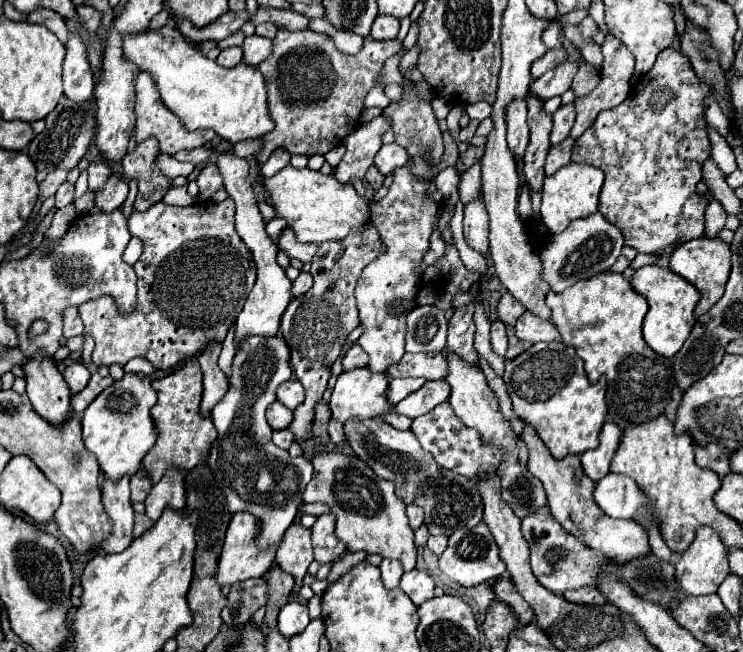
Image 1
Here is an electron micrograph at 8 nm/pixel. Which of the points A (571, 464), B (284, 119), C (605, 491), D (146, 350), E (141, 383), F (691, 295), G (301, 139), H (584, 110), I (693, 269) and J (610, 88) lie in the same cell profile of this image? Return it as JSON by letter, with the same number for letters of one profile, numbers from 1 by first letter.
{"A":1,"B":2,"C":3,"D":4,"E":5,"F":6,"G":2,"H":7,"I":8,"J":7}

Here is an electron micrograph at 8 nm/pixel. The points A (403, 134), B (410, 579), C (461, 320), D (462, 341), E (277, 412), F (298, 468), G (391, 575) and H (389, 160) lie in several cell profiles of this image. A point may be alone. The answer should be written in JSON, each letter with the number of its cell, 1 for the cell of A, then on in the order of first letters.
{"A":1,"B":2,"C":3,"D":3,"E":4,"F":5,"G":6,"H":7}

